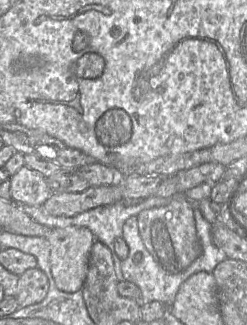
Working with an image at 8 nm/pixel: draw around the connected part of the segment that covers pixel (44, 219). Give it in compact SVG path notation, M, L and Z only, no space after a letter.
M185 193L175 194L170 197L158 197L158 196L151 196L145 199L140 200L136 204L129 204L124 200L118 201L116 203L110 205L99 206L88 211L79 213L75 216L52 216L46 213L42 207L37 206L29 206L27 204L19 204L22 210L30 216L34 221L41 225L45 225L49 228L65 228L68 226L80 226L88 228L94 235L96 241L100 241L104 243L111 251L113 263L114 263L114 270L119 282L124 281L124 277L121 270L121 260L119 259L118 255L114 251L114 241L117 238L122 237L123 232L123 225L125 221L132 217L136 216L143 210L161 207L169 204L174 198L179 197L186 197Z

